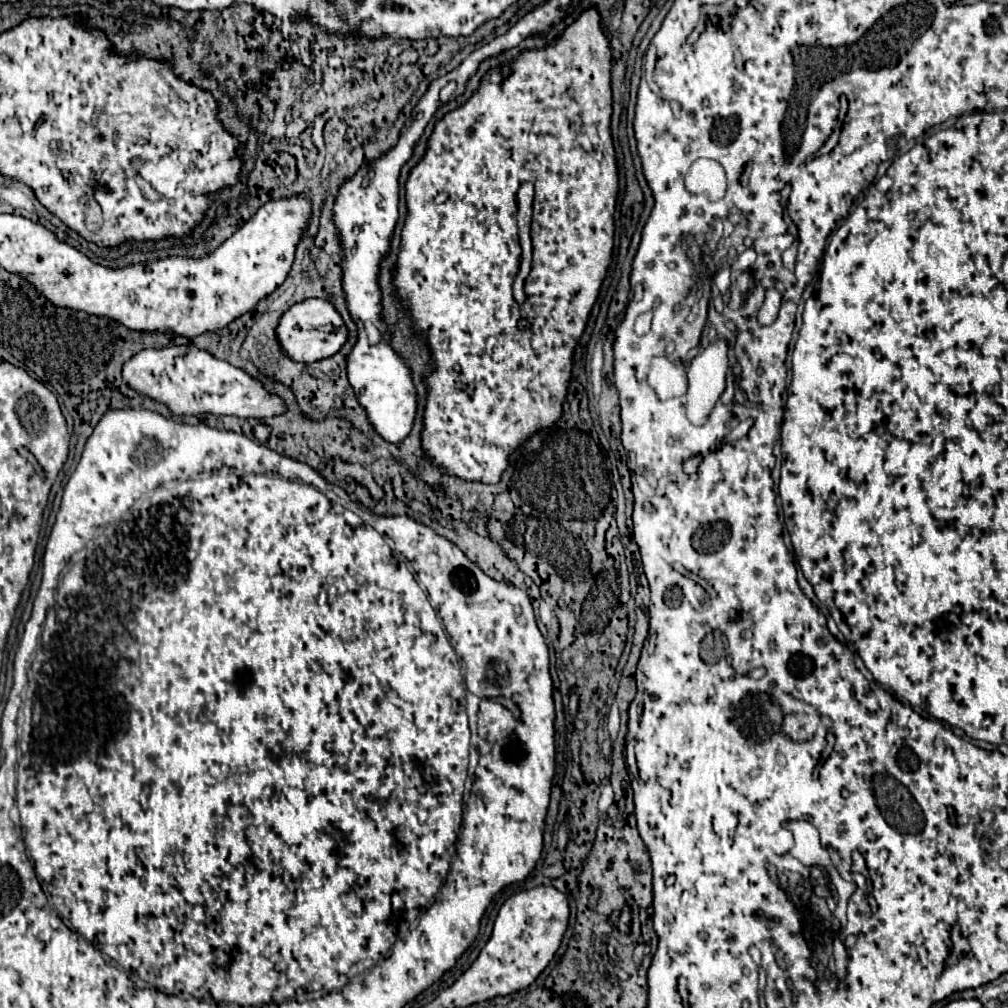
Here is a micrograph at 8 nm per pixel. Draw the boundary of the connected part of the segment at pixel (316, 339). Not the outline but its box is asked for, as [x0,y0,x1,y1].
[275,298,347,364]

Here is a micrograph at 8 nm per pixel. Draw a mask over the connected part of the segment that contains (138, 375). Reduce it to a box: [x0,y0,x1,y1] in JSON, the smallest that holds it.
[123,346,285,418]

